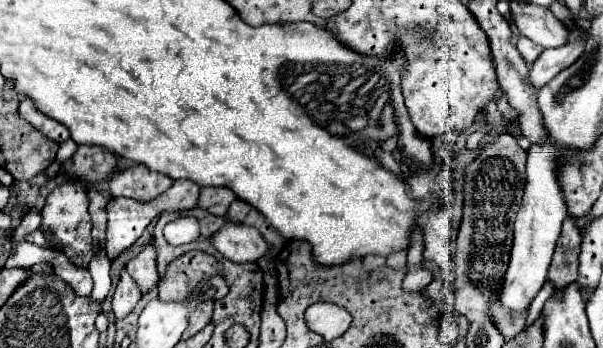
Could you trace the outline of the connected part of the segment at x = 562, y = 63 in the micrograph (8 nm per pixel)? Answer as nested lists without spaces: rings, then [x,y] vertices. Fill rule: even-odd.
[[[582,33],[580,39],[564,45],[564,47],[546,49],[546,51],[536,59],[536,63],[532,65],[532,71],[530,71],[532,85],[534,85],[536,89],[540,89],[540,87],[546,85],[552,77],[556,77],[562,69],[566,69],[570,63],[574,63],[574,61],[582,55],[584,41],[586,41],[586,33]]]

